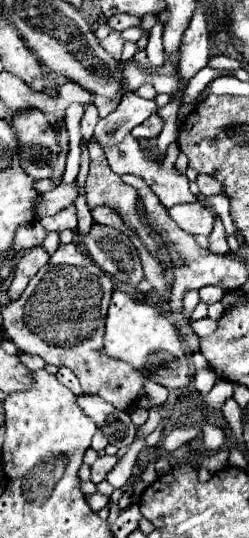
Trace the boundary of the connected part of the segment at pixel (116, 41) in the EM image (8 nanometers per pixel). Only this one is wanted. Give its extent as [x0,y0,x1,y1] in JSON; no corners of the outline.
[100,31,124,61]

